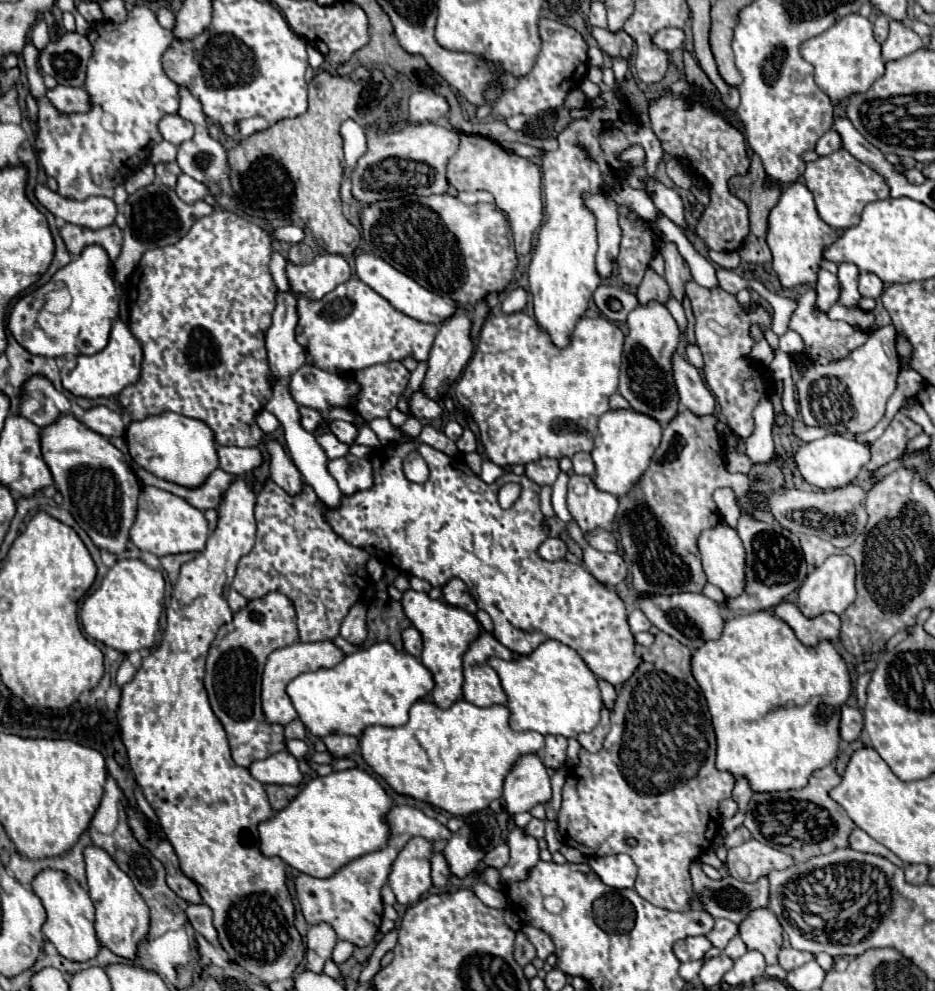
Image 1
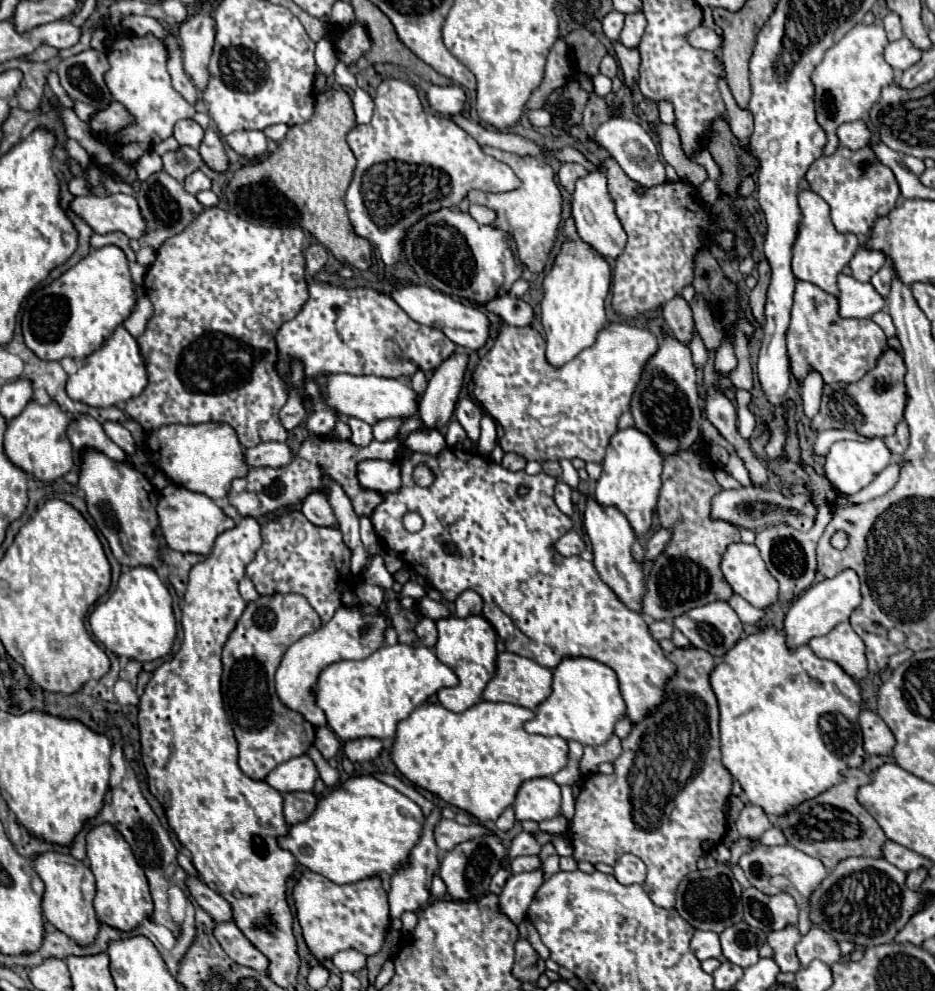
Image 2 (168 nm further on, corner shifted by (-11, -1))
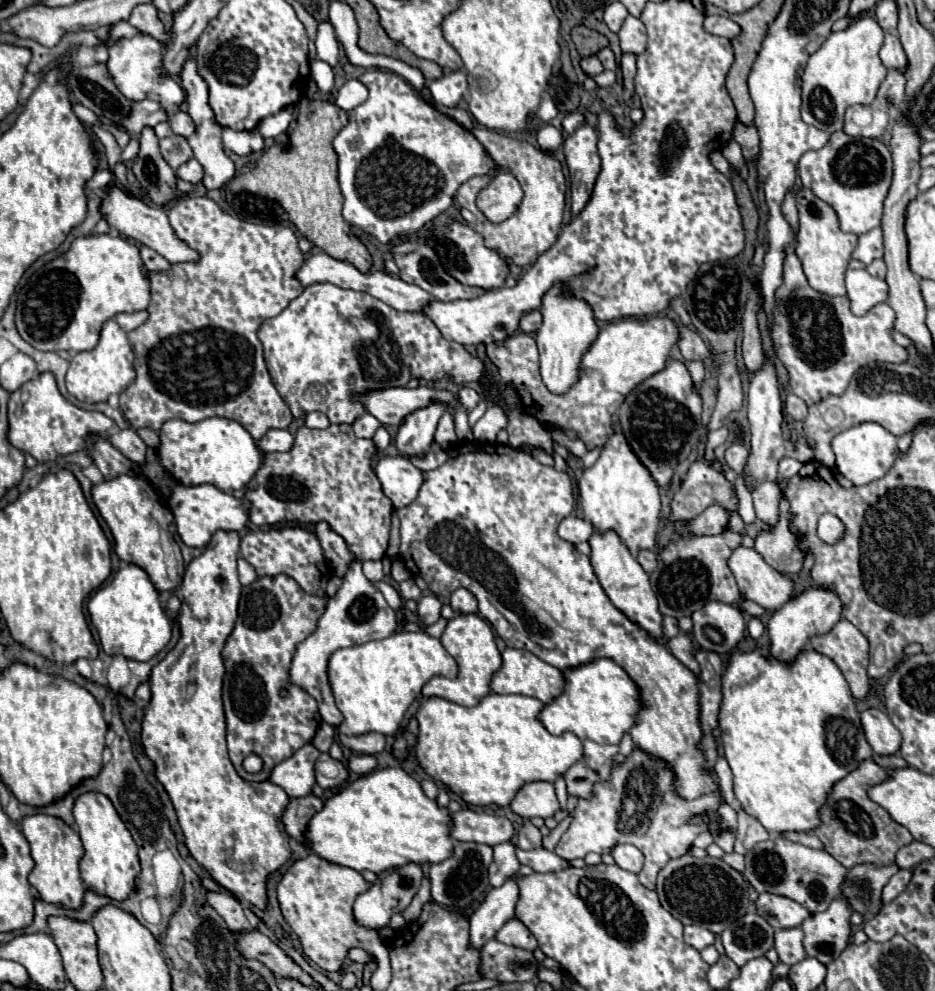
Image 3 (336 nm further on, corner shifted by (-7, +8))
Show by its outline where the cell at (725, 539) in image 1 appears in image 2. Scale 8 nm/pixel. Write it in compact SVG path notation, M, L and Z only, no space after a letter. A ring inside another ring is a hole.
M732 543L728 545L720 569L734 593L744 597L750 605L766 609L778 599L778 583L768 573L756 545Z

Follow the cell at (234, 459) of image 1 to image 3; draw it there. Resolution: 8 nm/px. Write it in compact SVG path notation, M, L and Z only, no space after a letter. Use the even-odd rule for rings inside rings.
M270 430L260 442L262 452L288 452L294 444L294 436L288 430Z

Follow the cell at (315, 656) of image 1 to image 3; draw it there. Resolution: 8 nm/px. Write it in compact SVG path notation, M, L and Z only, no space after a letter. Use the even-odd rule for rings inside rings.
M356 560L346 572L342 588L336 592L336 596L328 598L326 612L318 620L316 632L298 644L294 660L292 660L292 668L290 668L290 682L298 684L310 696L314 696L318 702L318 710L320 710L322 720L328 722L330 726L338 728L342 724L344 716L336 708L334 696L332 696L332 690L328 684L328 658L332 656L332 652L336 652L340 648L364 644L368 640L388 638L396 630L398 630L396 612L386 604L382 592L364 576L362 564Z

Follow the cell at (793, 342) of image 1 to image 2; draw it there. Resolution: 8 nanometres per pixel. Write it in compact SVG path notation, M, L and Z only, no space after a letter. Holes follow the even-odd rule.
M810 369L810 373L804 377L802 383L802 399L804 399L804 413L808 417L814 417L820 407L820 395L822 395L822 377L816 373L816 369Z

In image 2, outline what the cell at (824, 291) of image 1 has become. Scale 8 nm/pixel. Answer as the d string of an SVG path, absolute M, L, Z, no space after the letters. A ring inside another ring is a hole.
M838 275L838 313L842 317L872 317L874 313L882 311L886 303L876 293L872 283L860 283L852 275Z

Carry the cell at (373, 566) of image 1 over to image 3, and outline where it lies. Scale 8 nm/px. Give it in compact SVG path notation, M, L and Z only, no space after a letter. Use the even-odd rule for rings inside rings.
M376 560L376 562L362 562L362 568L364 568L364 574L366 574L366 578L370 580L370 582L380 582L382 578L384 578L384 574L382 574L382 562L380 560Z

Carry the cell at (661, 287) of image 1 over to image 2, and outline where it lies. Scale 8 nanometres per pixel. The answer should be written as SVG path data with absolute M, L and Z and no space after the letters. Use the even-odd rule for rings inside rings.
M676 295L672 301L666 301L662 305L662 317L666 319L668 327L672 329L674 337L682 343L688 343L692 337L692 309L688 305L686 299L682 299L682 295Z

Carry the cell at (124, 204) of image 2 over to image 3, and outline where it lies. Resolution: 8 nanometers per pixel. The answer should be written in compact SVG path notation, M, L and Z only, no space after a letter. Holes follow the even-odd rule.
M112 186L102 200L102 214L104 218L110 222L110 226L114 226L120 234L124 236L132 236L136 242L156 250L160 256L164 256L168 262L178 264L178 262L196 262L200 260L200 254L194 248L188 248L188 244L184 244L182 240L176 240L176 234L172 232L172 226L168 222L168 214L162 208L154 208L144 204L142 200L126 194L124 190Z

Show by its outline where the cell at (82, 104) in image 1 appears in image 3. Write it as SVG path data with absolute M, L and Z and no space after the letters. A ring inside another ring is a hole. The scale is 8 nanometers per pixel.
M144 100L144 102L132 104L132 112L122 122L122 126L130 134L138 136L144 126L156 126L156 124L160 124L164 120L168 120L168 114L164 112L164 108L160 108L160 104L156 104L154 100Z

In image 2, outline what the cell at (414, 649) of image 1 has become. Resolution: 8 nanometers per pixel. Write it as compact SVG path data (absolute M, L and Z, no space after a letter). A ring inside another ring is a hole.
M430 617L420 619L420 623L416 625L416 635L418 635L418 639L420 639L420 643L422 643L424 647L432 649L432 647L436 645L436 639L438 639L434 619L430 619Z

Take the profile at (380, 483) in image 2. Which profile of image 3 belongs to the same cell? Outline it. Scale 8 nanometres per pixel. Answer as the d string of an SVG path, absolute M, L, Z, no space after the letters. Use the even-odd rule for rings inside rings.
M382 456L376 466L376 476L396 510L416 500L424 482L422 470L418 470L410 460L404 460L402 456Z

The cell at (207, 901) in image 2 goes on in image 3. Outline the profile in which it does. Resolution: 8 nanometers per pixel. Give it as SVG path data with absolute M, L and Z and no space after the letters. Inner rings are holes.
M210 892L208 894L208 902L212 904L212 908L216 908L216 912L226 920L228 928L234 934L242 934L242 932L250 932L250 930L258 930L252 924L248 924L248 918L244 914L242 904L234 898L228 896L226 892Z

